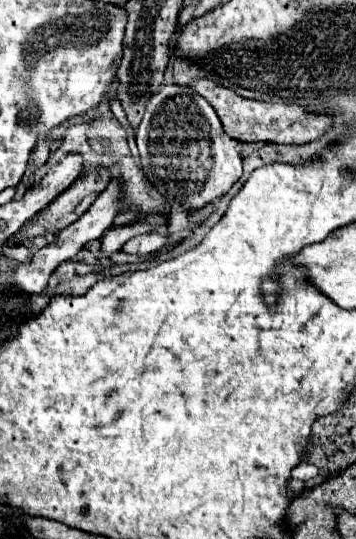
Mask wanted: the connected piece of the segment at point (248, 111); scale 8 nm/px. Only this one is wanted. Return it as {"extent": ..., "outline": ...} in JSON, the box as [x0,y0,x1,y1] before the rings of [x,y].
{"extent":[194,80,332,144],"outline":[[[210,80],[194,82],[194,88],[200,96],[204,96],[210,106],[216,110],[224,132],[230,138],[240,142],[270,142],[270,144],[306,144],[310,140],[320,138],[332,124],[332,120],[324,114],[310,114],[300,106],[288,104],[270,104],[270,102],[256,102],[234,94],[232,90],[218,86]]]}

